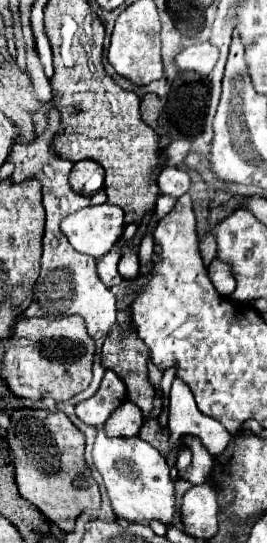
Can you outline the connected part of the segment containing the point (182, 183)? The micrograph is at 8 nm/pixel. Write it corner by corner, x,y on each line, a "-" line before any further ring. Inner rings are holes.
168,166
158,176
158,187
160,193
179,198
188,192
188,188
190,188
190,176
182,168

